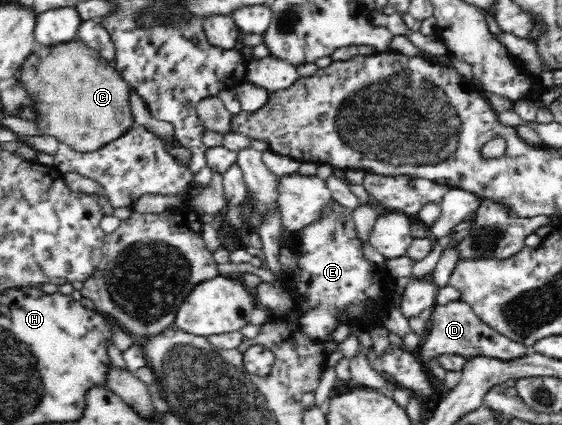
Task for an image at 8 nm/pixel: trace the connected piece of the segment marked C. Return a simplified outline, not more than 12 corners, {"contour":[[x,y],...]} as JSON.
{"contour":[[41,46],[16,82],[42,134],[97,151],[135,126],[114,62]]}

